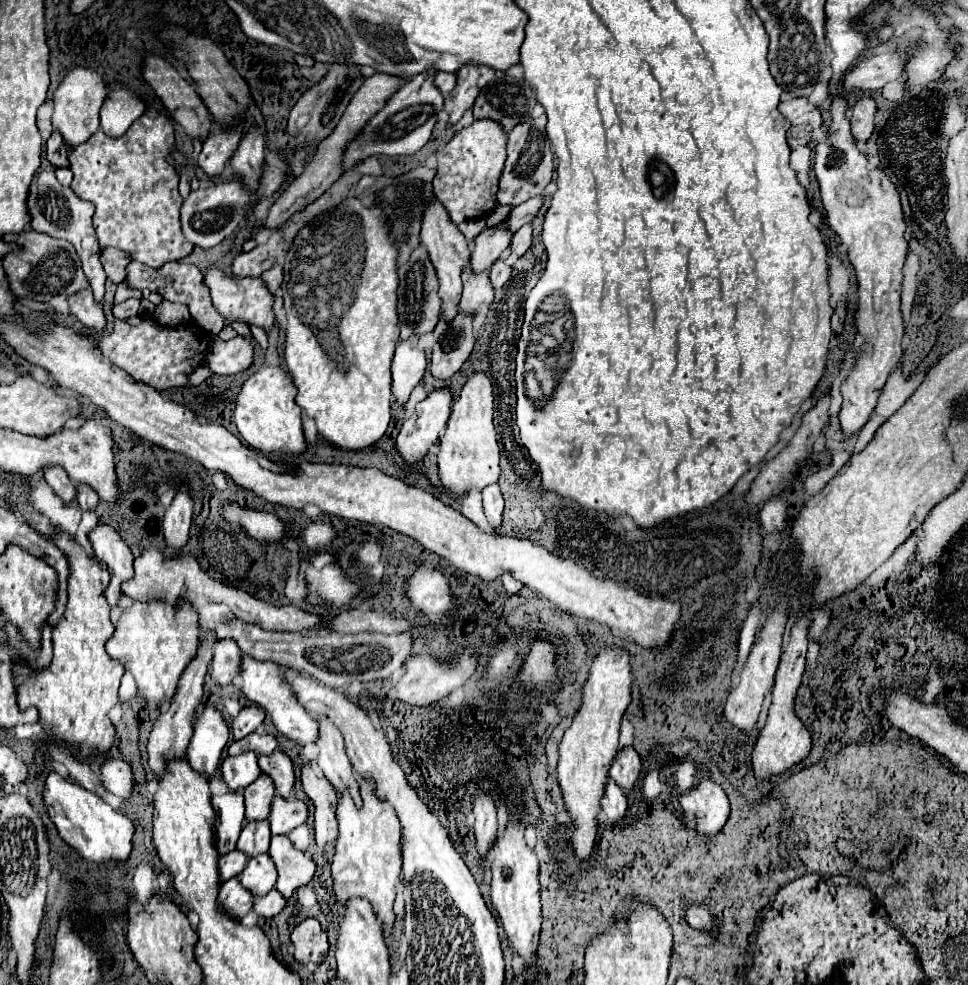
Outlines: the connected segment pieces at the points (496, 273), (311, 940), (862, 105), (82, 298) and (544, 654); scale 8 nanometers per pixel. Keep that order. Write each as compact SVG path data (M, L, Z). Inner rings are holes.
M503 258L495 260L495 264L493 264L491 270L489 270L489 278L491 278L491 284L493 284L495 290L501 288L501 286L511 278L511 270L513 270L513 268L507 266Z
M307 918L295 926L291 932L291 942L295 946L295 960L301 964L321 964L329 950L327 934L315 918Z
M861 98L853 106L853 114L849 118L851 122L851 134L857 142L867 142L873 132L873 116L875 116L875 100L873 98Z
M85 288L85 292L75 292L73 296L69 296L69 310L75 318L79 318L83 322L85 328L101 332L105 328L105 316L103 316L103 308L101 304L97 304L93 300L93 292L91 288Z
M533 642L531 652L525 658L525 666L519 674L523 686L535 688L541 686L543 682L553 682L555 680L555 646L549 642Z

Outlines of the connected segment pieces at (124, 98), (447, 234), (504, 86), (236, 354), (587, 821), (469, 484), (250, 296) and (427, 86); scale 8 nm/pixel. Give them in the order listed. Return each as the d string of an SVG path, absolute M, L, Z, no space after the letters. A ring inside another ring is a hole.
M113 90L101 106L101 128L107 136L119 138L145 114L145 102L133 90Z
M433 196L423 212L423 222L421 222L421 240L429 250L431 262L437 270L439 276L439 296L443 300L443 316L447 320L453 320L453 316L457 314L457 304L461 298L461 270L463 266L469 264L469 244L465 240L465 236L459 232L457 224L453 224L449 220L449 212L445 212L445 206Z
M497 80L489 86L485 86L473 106L473 116L479 118L487 118L487 120L495 120L497 124L501 124L501 128L505 132L509 132L511 128L515 128L517 124L521 124L521 120L529 120L531 112L535 108L537 100L535 100L535 92L533 88L525 82L525 80Z
M237 336L229 342L221 342L219 338L213 338L207 354L207 366L219 376L243 372L249 368L253 360L253 346L255 346L253 338Z
M613 646L613 648L601 648L595 656L589 678L583 686L583 698L581 706L573 718L573 724L567 728L561 744L559 744L559 786L563 790L565 806L573 818L573 834L571 834L571 848L577 854L579 860L587 860L595 846L597 836L597 812L599 812L599 800L603 798L607 772L611 766L611 760L617 752L617 740L619 740L619 728L621 718L631 704L631 654L625 648Z
M473 372L463 386L453 412L447 420L447 430L441 438L439 476L441 484L453 494L465 494L471 488L485 488L499 478L499 444L493 424L493 382L485 372Z
M209 268L205 272L205 286L211 290L213 306L231 322L245 320L247 324L257 324L265 330L273 326L273 294L267 290L261 278L237 278L225 274L221 268Z
M429 70L429 72L415 76L413 80L407 80L395 92L395 96L387 100L385 108L381 108L381 112L377 112L365 124L365 128L345 146L343 164L341 164L343 170L349 170L357 162L369 156L375 156L375 154L387 154L387 156L415 154L427 144L427 140L431 138L431 130L435 126L435 120L437 120L437 112L443 110L443 96L437 90L437 86L433 86L433 76L435 72Z

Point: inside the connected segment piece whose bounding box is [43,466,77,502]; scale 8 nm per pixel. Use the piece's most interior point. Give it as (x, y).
(57, 477)

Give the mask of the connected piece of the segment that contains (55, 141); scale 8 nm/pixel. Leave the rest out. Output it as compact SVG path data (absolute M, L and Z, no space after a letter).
M53 132L45 144L47 144L47 160L55 168L65 168L67 166L67 146L63 142L63 136L59 132Z

